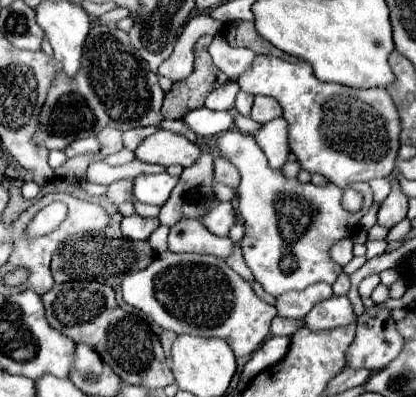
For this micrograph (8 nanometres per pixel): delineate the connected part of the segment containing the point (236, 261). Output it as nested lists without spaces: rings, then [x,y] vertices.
[[[235,243],[235,249],[233,249],[233,255],[225,257],[225,263],[229,267],[233,267],[243,279],[247,281],[253,281],[253,275],[249,275],[249,269],[245,267],[245,261],[243,261],[243,255],[241,255],[241,249],[239,249],[239,243]]]

